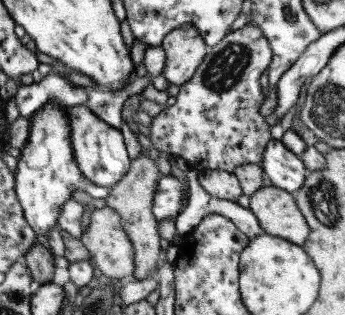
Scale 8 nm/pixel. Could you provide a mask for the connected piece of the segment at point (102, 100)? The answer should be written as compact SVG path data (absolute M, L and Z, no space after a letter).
M145 74L145 78L135 78L125 90L119 92L99 92L99 90L91 87L83 88L85 94L87 94L85 107L105 124L113 128L120 128L123 122L121 120L123 102L129 97L141 93L145 89L149 78L151 78L149 74Z

